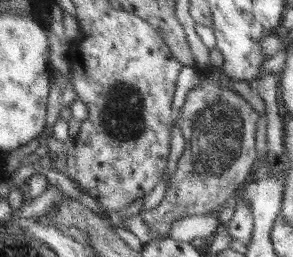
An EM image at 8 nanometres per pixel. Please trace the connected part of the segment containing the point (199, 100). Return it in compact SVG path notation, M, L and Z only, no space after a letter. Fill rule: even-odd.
M204 82L188 93L184 106L174 118L183 133L183 154L178 160L176 172L170 177L164 199L153 209L140 211L140 219L150 231L160 235L159 239L168 238L172 225L184 217L218 215L226 204L235 200L238 192L249 182L251 170L258 165L255 143L259 114L246 99L230 88L219 88L216 83L210 85Z

